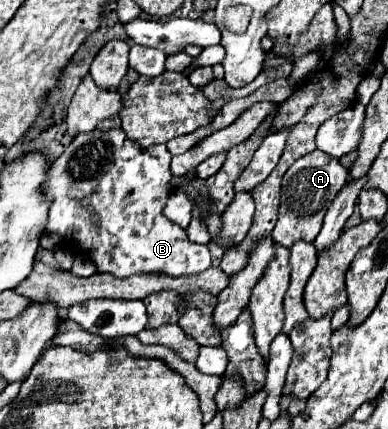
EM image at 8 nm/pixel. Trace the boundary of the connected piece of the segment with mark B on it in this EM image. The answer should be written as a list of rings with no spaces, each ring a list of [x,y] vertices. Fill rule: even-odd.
[[[123,129],[79,133],[63,155],[55,159],[49,169],[49,179],[43,185],[45,195],[53,197],[45,231],[59,233],[65,241],[77,243],[99,273],[111,273],[119,279],[135,273],[167,273],[171,277],[181,277],[209,269],[211,255],[207,245],[191,243],[181,227],[163,217],[163,205],[171,193],[169,163],[171,153],[167,147],[143,149],[133,139],[127,139]]]

